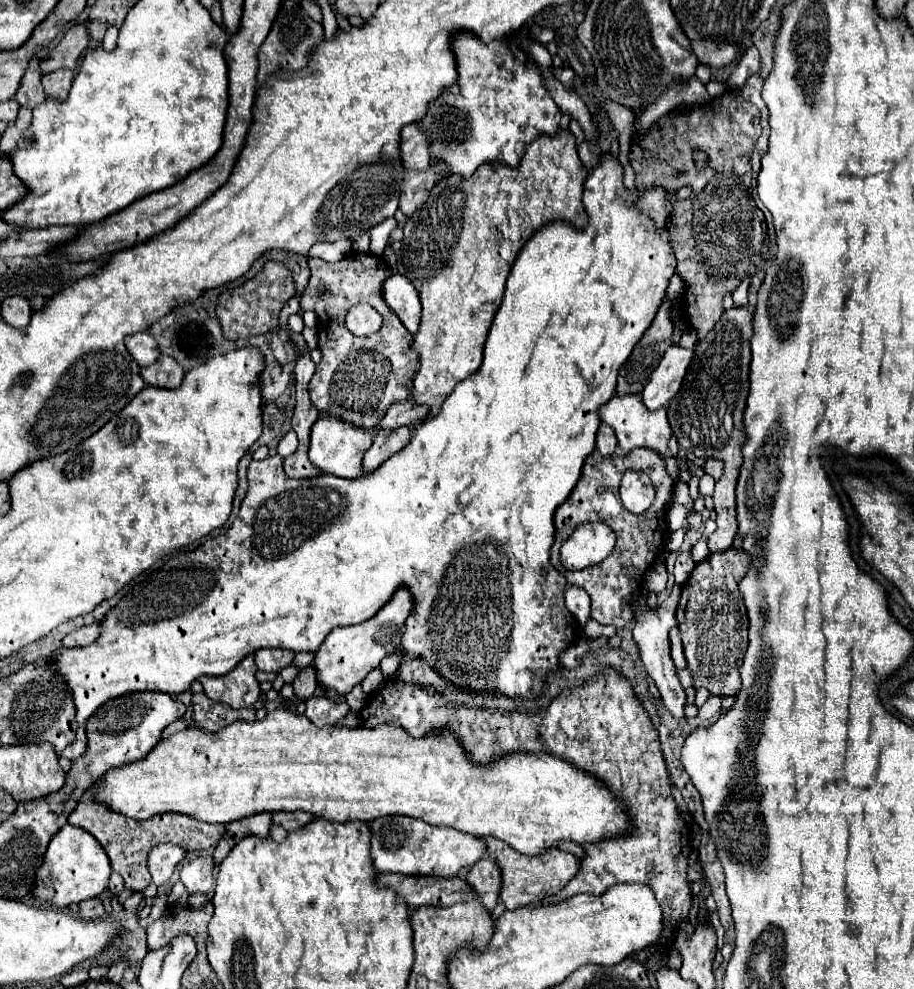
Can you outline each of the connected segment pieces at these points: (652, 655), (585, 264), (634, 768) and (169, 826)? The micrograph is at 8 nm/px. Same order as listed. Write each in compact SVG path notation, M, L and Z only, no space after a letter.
M675 587L671 591L671 595L665 599L663 605L659 605L655 611L647 609L645 605L645 597L639 597L633 601L633 611L635 611L635 629L633 629L633 637L639 645L639 651L641 651L641 659L643 659L643 665L645 665L645 671L651 675L651 679L655 681L659 693L661 693L661 701L663 705L669 709L669 713L675 717L675 719L681 719L683 717L683 705L685 705L685 691L679 683L679 677L677 677L677 669L673 665L673 659L669 655L669 629L677 625L677 619L675 619L675 609L677 609L677 603L679 603L679 593L681 593L681 587Z
M603 153L599 157L599 165L593 167L585 179L583 189L583 205L589 215L589 223L585 229L573 229L565 221L555 221L553 225L545 225L545 229L533 233L507 277L507 289L503 295L503 303L493 319L491 331L484 344L483 360L477 373L457 383L455 391L445 399L441 411L419 423L413 429L413 437L409 445L389 457L385 465L379 465L377 471L357 477L353 481L333 477L333 475L317 475L309 479L291 479L283 471L283 459L279 455L267 457L263 461L251 461L247 479L249 489L241 503L241 511L229 531L223 537L207 539L201 547L191 553L179 553L167 561L163 561L153 577L139 581L127 591L123 601L113 607L105 621L101 623L101 637L83 649L57 649L55 651L55 669L65 677L69 689L73 691L73 701L77 707L77 723L85 725L87 719L101 707L107 699L119 697L131 691L163 691L169 695L179 695L191 687L191 683L203 675L225 675L229 673L243 657L263 649L263 647L283 647L293 653L311 651L315 653L319 645L325 641L331 629L357 625L371 619L395 593L399 585L407 585L413 593L413 611L405 623L407 631L403 633L399 649L409 657L421 657L429 665L433 665L445 679L453 683L465 683L467 687L479 689L495 689L511 697L515 703L521 699L537 699L543 687L543 681L549 671L559 667L559 653L577 641L577 623L573 615L565 607L565 577L549 563L549 549L553 545L553 515L555 509L569 497L575 483L579 481L581 467L585 457L595 449L595 433L599 429L599 407L607 403L609 397L615 395L617 373L621 365L631 355L637 341L649 329L653 317L661 301L665 299L665 289L669 285L671 275L675 273L675 255L669 243L667 217L671 215L671 203L665 197L665 189L655 187L649 189L647 195L655 195L655 209L651 203L651 215L643 209L641 203L643 191L629 191L623 183L623 167L613 153Z
M605 667L581 687L559 691L559 695L537 713L499 713L455 705L449 703L431 685L423 687L417 683L403 683L401 679L391 677L383 683L381 689L367 695L359 719L365 727L375 727L393 721L413 737L429 735L439 725L449 727L459 733L473 761L479 761L483 765L503 753L549 751L577 765L579 769L597 775L615 795L619 795L627 803L633 833L629 833L627 837L623 835L601 843L583 845L587 857L581 859L579 873L573 877L573 881L567 883L567 887L559 895L549 897L547 903L569 899L575 893L601 895L611 885L639 881L653 889L663 909L667 931L657 947L649 947L637 953L637 959L645 963L651 953L671 943L675 927L679 927L677 919L687 917L693 903L687 883L691 833L689 825L681 819L681 811L673 801L657 731L643 703L633 693L631 683L613 667Z
M85 793L79 799L75 811L69 815L69 823L89 831L103 845L105 853L111 859L113 871L117 871L123 877L125 889L129 891L143 891L151 883L151 875L147 869L147 853L153 845L169 841L183 847L185 851L207 851L215 847L217 841L221 839L221 833L225 833L225 825L201 823L193 817L179 815L179 813L163 813L163 815L151 817L149 821L133 821L129 817L109 811L101 803L95 803L89 793Z

